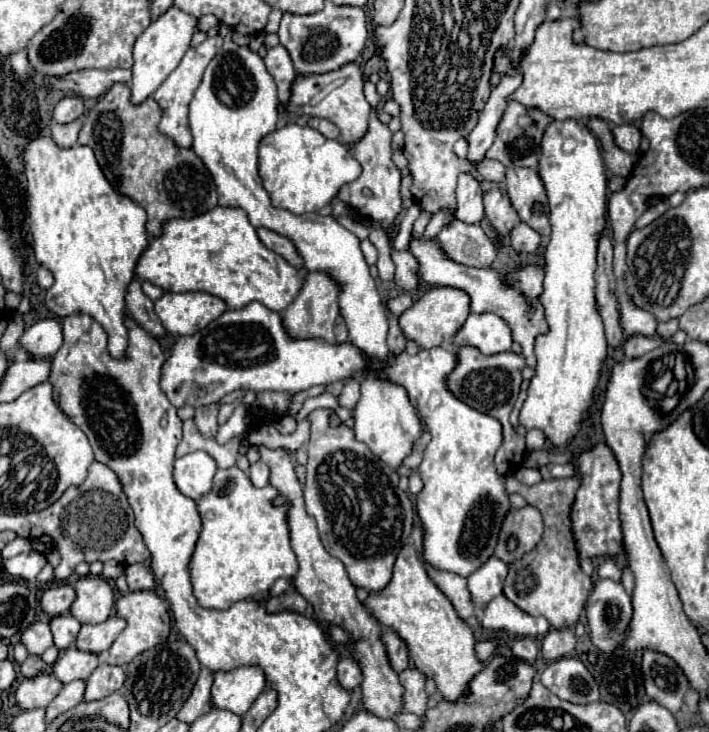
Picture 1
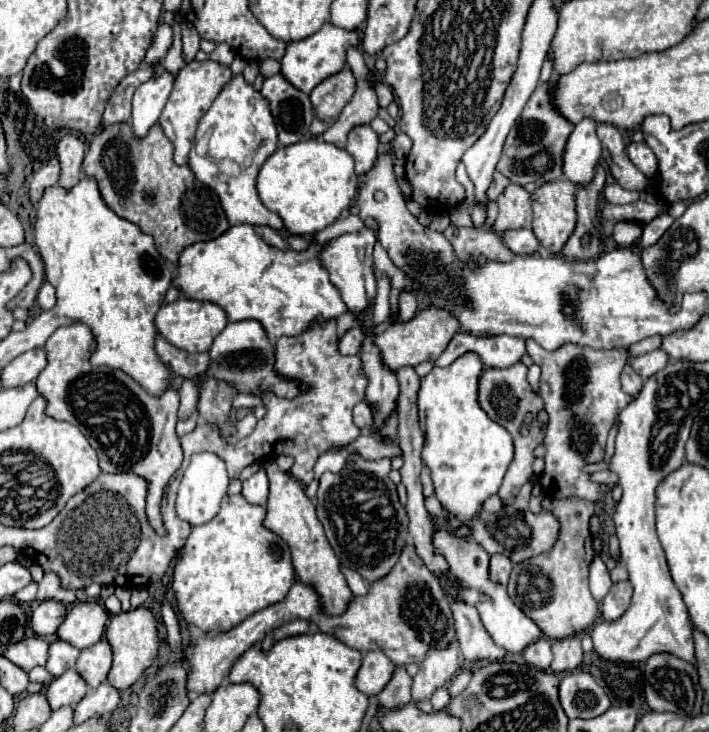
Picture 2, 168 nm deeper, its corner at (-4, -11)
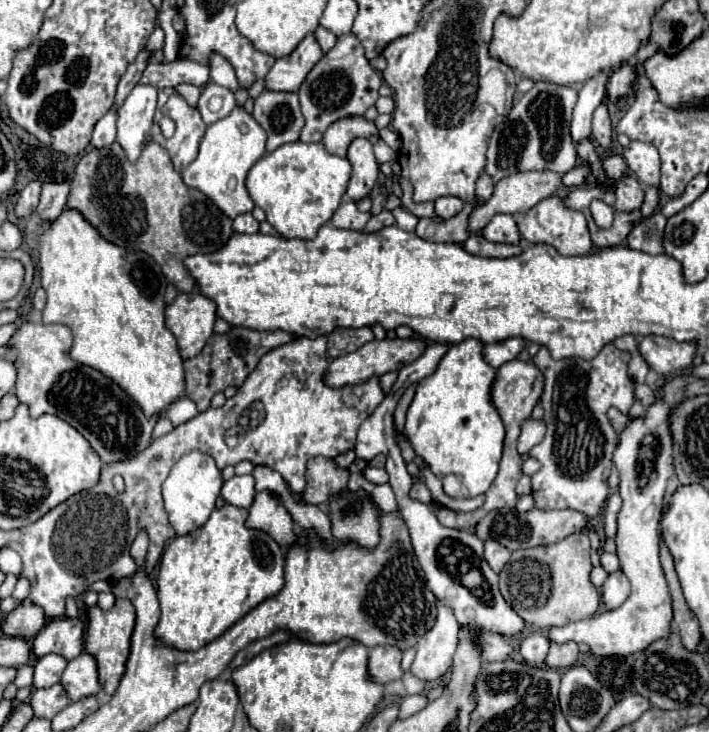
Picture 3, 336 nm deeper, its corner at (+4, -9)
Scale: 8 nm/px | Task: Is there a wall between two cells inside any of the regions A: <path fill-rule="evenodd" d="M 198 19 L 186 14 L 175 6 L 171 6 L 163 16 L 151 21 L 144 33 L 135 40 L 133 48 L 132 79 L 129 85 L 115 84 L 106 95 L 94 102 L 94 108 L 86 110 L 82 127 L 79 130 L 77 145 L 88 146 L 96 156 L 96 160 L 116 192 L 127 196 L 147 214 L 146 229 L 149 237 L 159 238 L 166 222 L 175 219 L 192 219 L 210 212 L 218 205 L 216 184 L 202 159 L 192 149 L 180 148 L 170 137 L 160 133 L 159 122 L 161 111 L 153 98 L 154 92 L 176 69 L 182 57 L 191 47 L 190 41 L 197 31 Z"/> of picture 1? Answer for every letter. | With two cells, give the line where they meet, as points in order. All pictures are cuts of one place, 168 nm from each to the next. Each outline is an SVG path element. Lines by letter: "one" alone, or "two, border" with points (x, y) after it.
A: two, border (129, 85), (129, 99), (133, 103), (139, 104), (147, 97), (152, 97)

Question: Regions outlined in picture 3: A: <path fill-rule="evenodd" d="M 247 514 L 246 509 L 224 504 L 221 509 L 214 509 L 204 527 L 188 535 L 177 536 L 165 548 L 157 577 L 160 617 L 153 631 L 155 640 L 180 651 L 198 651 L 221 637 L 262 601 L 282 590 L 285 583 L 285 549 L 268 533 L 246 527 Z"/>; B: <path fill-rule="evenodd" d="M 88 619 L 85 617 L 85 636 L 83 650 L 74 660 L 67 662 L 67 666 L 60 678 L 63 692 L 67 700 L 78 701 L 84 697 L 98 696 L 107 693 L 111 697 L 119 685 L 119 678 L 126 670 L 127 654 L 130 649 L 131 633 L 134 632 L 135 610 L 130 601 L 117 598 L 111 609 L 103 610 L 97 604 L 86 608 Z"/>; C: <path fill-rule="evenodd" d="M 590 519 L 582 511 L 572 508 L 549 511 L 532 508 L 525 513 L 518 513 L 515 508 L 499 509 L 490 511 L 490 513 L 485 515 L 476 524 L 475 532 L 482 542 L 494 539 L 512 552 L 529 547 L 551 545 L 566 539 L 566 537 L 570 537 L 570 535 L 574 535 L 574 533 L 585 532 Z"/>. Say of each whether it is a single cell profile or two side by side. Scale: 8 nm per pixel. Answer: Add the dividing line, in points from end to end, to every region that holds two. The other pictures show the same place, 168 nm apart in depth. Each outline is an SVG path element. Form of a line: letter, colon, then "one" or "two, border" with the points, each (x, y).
A: one
B: two, border (83, 650), (94, 660), (97, 679), (102, 692)
C: one

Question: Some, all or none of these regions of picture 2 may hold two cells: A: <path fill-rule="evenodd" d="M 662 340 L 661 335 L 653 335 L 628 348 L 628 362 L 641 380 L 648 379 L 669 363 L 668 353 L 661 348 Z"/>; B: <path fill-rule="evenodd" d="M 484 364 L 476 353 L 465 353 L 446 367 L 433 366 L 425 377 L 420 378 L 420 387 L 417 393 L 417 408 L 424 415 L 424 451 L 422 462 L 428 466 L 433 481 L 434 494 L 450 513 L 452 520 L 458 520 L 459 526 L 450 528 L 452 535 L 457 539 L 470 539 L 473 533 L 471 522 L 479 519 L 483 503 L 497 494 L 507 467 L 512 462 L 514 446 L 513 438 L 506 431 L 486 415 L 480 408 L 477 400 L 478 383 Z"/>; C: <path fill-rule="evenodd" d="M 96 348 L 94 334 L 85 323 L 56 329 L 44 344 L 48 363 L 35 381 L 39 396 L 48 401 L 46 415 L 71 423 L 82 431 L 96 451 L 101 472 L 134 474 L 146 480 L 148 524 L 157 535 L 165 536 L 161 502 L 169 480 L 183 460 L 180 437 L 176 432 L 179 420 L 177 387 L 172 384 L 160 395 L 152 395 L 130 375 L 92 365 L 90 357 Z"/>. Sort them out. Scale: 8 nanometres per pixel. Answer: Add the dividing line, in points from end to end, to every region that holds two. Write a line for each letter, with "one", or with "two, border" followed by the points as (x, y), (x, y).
A: two, border (660, 348), (658, 347), (644, 354), (630, 357)
B: one
C: one

